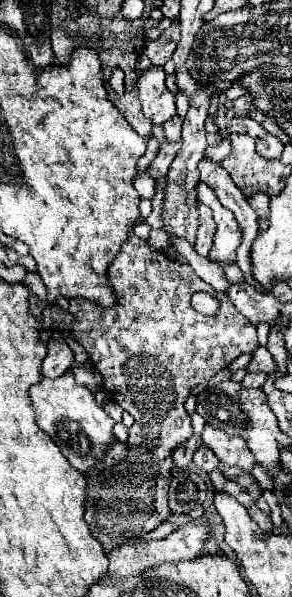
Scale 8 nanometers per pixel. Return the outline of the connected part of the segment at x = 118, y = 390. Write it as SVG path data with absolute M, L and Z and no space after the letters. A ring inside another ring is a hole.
M131 235L121 245L121 253L111 261L107 269L107 281L113 289L113 295L117 295L117 303L113 307L103 309L89 299L73 297L69 313L75 317L75 321L71 323L71 335L85 347L91 357L91 363L103 375L105 391L111 395L113 401L117 401L127 413L135 417L127 439L127 445L131 449L129 455L117 467L113 467L113 471L105 469L103 475L97 477L97 483L87 485L85 503L85 521L89 523L93 535L103 545L125 545L153 531L171 515L167 507L167 489L173 469L171 451L173 447L189 439L189 435L193 435L189 413L183 407L185 399L199 383L211 379L233 359L243 353L253 353L259 343L255 325L251 325L233 307L231 299L225 293L207 287L207 283L201 281L189 265L173 261L165 251L153 249L147 239ZM195 291L209 291L221 301L221 309L215 319L203 317L191 307L191 295Z

